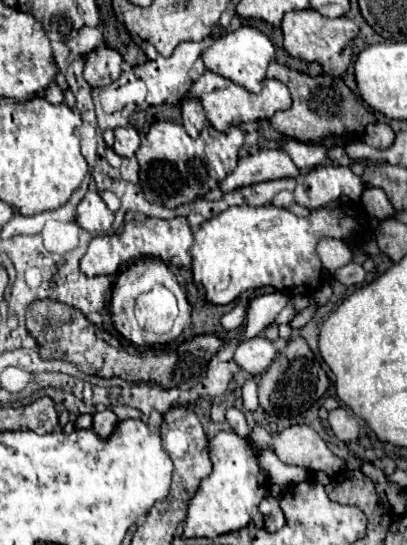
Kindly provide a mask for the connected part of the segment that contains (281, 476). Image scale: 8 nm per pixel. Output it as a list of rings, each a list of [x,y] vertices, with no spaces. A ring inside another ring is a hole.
[[[262,451],[258,457],[260,467],[266,471],[266,475],[270,477],[270,483],[276,485],[298,485],[300,481],[308,479],[308,471],[302,467],[294,467],[294,465],[284,465],[272,451]]]

